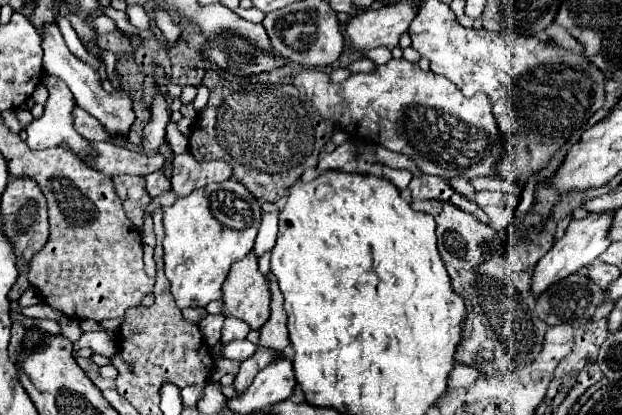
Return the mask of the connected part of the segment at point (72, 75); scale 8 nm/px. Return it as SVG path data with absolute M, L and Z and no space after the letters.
M48 23L44 25L42 29L42 49L44 49L44 69L46 73L50 75L56 75L60 77L62 81L66 81L68 89L72 91L74 95L74 101L80 109L84 109L86 113L90 113L92 117L96 117L100 121L100 125L116 139L126 139L128 137L128 131L134 123L134 111L132 111L132 101L128 97L126 91L120 91L120 93L106 93L102 87L100 87L100 75L94 67L86 65L84 61L76 59L68 47L64 45L64 39L58 31L58 27L54 23Z

